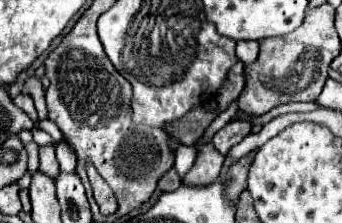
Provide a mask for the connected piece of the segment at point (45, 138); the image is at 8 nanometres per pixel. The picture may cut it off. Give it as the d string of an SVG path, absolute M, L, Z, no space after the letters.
M35 125L33 129L31 129L33 141L37 143L37 145L55 145L55 141L51 139L51 135L49 133L45 133L39 125Z

